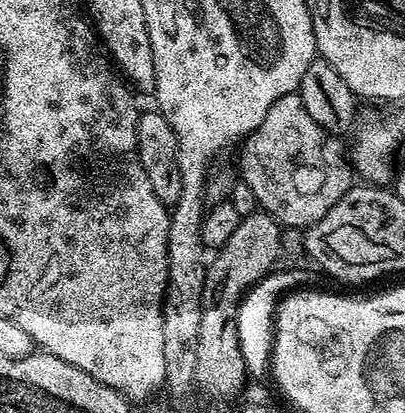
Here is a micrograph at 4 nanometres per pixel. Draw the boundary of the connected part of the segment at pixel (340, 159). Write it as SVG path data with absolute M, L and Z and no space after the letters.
M298 93L283 95L267 111L263 123L255 127L255 131L244 138L241 149L241 167L239 166L240 180L255 191L258 206L270 217L277 220L282 227L290 225L298 231L313 225L317 220L323 219L335 203L345 198L346 193L355 184L355 173L347 160L347 149L341 146L340 136L334 135L330 130L319 127L311 115L307 115L307 107L303 107L303 99Z

